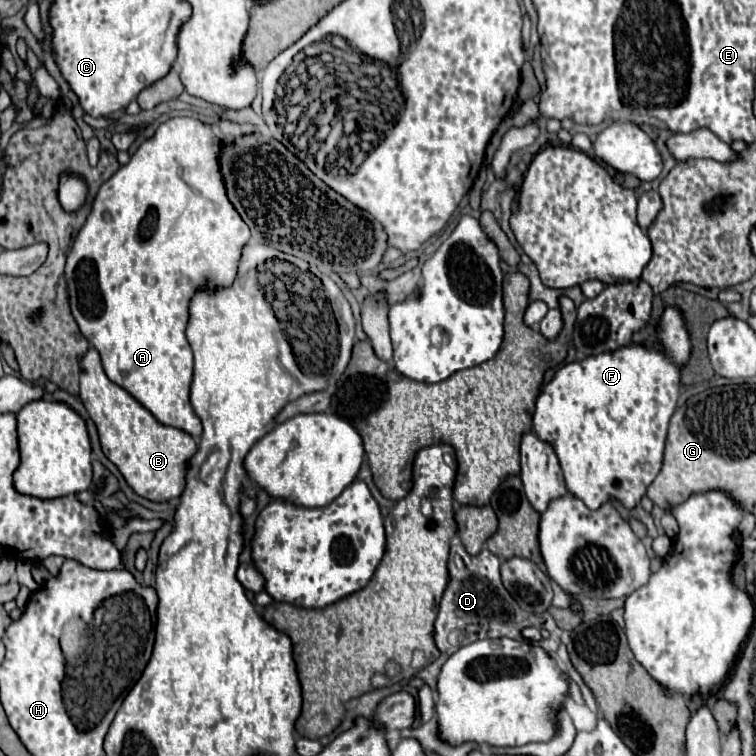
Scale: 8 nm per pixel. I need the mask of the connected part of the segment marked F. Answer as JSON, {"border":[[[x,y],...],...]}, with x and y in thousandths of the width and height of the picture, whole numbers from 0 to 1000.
{"border":[[[884,406],[878,411],[870,446],[881,467],[833,456],[823,459],[823,464],[796,467],[791,472],[741,485],[735,499],[720,509],[709,530],[704,565],[706,573],[730,589],[741,610],[751,649],[770,660],[772,668],[783,676],[807,663],[817,663],[823,671],[839,673],[876,620],[884,562],[899,517],[899,488],[913,472],[913,446],[897,409]]]}

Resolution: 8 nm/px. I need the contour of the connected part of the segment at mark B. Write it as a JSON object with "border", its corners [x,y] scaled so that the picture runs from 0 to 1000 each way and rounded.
{"border":[[[119,459],[106,478],[106,528],[130,565],[138,602],[156,618],[177,652],[206,665],[220,665],[241,655],[246,615],[259,599],[257,581],[246,570],[209,560],[169,517],[148,507],[124,459]]]}

